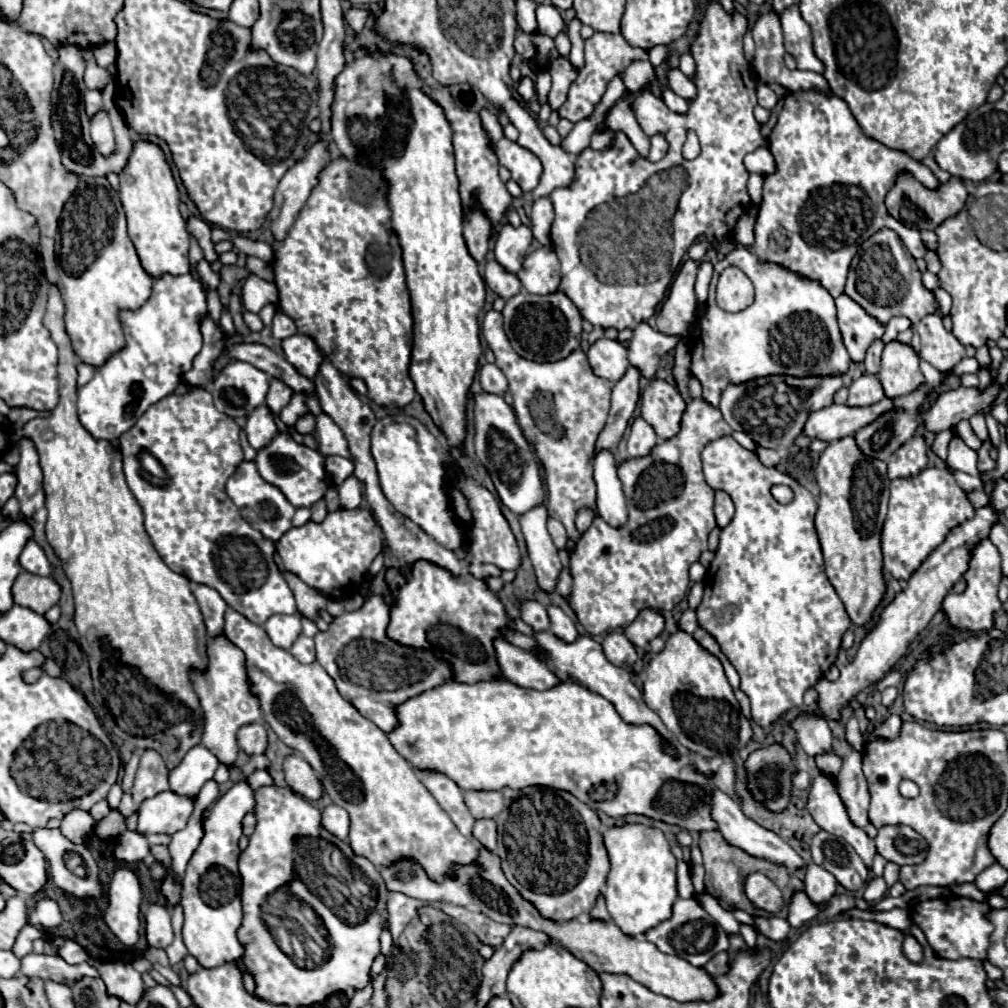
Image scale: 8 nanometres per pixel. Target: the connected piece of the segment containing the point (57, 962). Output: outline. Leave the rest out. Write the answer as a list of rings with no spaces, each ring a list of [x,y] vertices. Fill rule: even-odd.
[[[27,954],[21,958],[21,974],[27,978],[41,978],[41,980],[53,980],[63,982],[67,986],[73,986],[79,978],[91,976],[95,978],[95,968],[87,964],[71,966],[65,960],[61,960],[57,954],[45,956],[45,954]]]

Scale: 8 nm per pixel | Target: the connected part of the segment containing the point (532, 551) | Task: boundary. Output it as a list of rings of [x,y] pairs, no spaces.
[[[537,506],[529,510],[527,514],[519,516],[523,536],[527,542],[527,552],[531,558],[531,564],[535,568],[537,584],[543,592],[555,592],[559,574],[563,570],[557,548],[553,546],[553,540],[547,532],[547,510],[545,506]]]

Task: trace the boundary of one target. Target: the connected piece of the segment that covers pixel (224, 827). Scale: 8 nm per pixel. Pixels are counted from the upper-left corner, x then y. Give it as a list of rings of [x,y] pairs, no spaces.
[[[245,780],[237,782],[225,796],[221,796],[213,804],[209,818],[203,822],[205,836],[191,856],[191,862],[187,864],[187,874],[183,876],[183,942],[189,954],[203,968],[217,968],[227,962],[237,962],[243,956],[243,946],[237,940],[237,928],[241,926],[243,918],[239,898],[241,876],[237,870],[237,858],[241,850],[237,846],[237,840],[241,836],[241,820],[247,812],[253,812],[253,808],[253,790]]]

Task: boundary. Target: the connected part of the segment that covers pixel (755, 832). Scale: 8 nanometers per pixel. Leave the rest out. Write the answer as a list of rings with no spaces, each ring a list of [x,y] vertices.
[[[719,788],[711,790],[711,818],[715,818],[715,822],[719,824],[719,832],[725,836],[725,840],[737,848],[741,848],[743,852],[755,856],[755,858],[763,858],[767,862],[773,862],[773,864],[779,864],[779,866],[785,866],[789,870],[799,870],[799,868],[805,868],[805,860],[789,846],[785,844],[775,832],[771,830],[765,830],[761,828],[759,824],[755,824],[753,820],[749,820],[739,804],[729,798],[725,792],[721,792]]]

